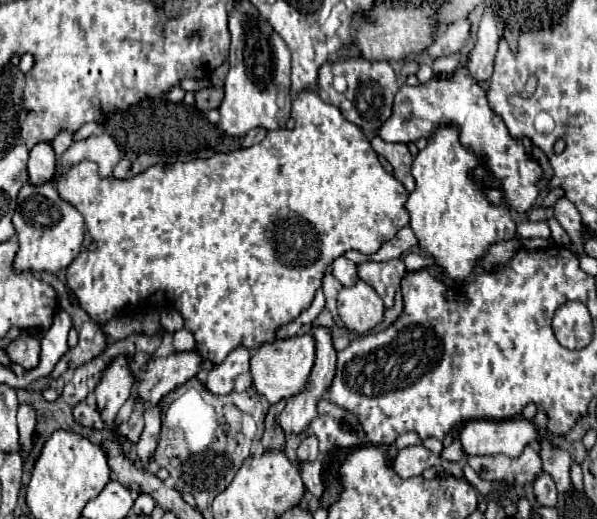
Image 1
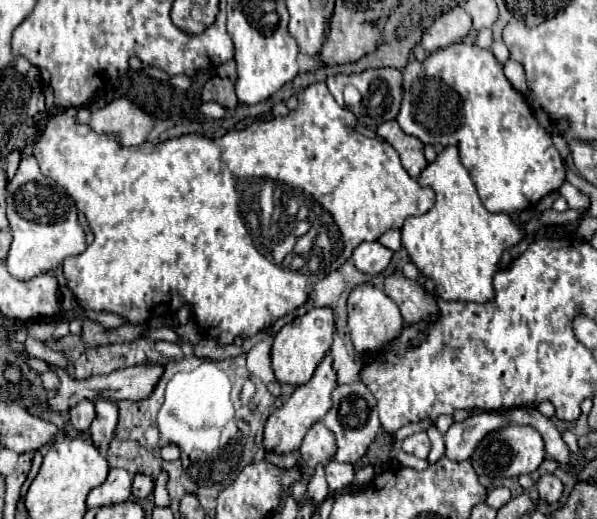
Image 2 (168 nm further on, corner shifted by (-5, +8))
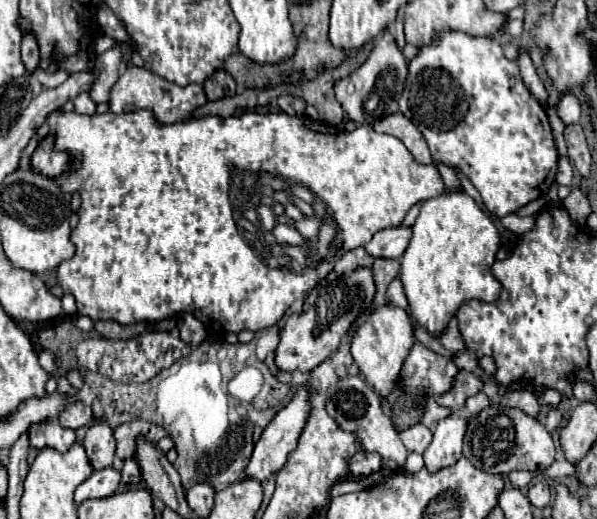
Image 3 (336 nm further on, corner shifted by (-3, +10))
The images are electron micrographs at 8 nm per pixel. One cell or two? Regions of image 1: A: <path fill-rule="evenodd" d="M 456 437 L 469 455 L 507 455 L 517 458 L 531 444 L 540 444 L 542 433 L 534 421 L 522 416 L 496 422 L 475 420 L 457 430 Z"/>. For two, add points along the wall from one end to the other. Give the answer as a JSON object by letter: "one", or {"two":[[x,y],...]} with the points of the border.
{"A":"one"}

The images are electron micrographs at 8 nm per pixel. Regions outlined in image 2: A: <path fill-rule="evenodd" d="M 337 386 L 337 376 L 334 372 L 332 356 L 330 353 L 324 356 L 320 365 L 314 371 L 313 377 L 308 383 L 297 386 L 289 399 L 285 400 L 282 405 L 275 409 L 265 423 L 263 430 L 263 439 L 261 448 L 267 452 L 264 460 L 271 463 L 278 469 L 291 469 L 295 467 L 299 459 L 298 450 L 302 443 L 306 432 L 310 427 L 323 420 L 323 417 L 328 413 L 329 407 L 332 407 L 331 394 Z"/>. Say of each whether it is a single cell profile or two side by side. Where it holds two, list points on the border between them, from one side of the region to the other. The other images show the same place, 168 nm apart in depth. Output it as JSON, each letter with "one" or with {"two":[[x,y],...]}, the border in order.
{"A":{"two":[[296,450],[285,454],[267,452]]}}

